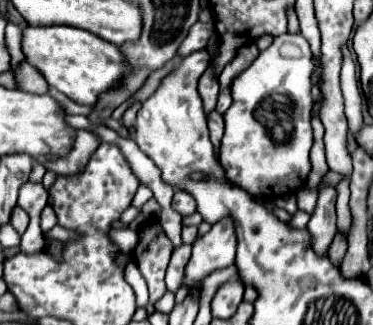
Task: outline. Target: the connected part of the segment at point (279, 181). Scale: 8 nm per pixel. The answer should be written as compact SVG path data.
M301 33L279 35L259 57L233 79L233 105L225 111L225 135L219 161L227 177L247 189L253 197L279 197L303 187L309 171L311 129L311 73L313 55Z

